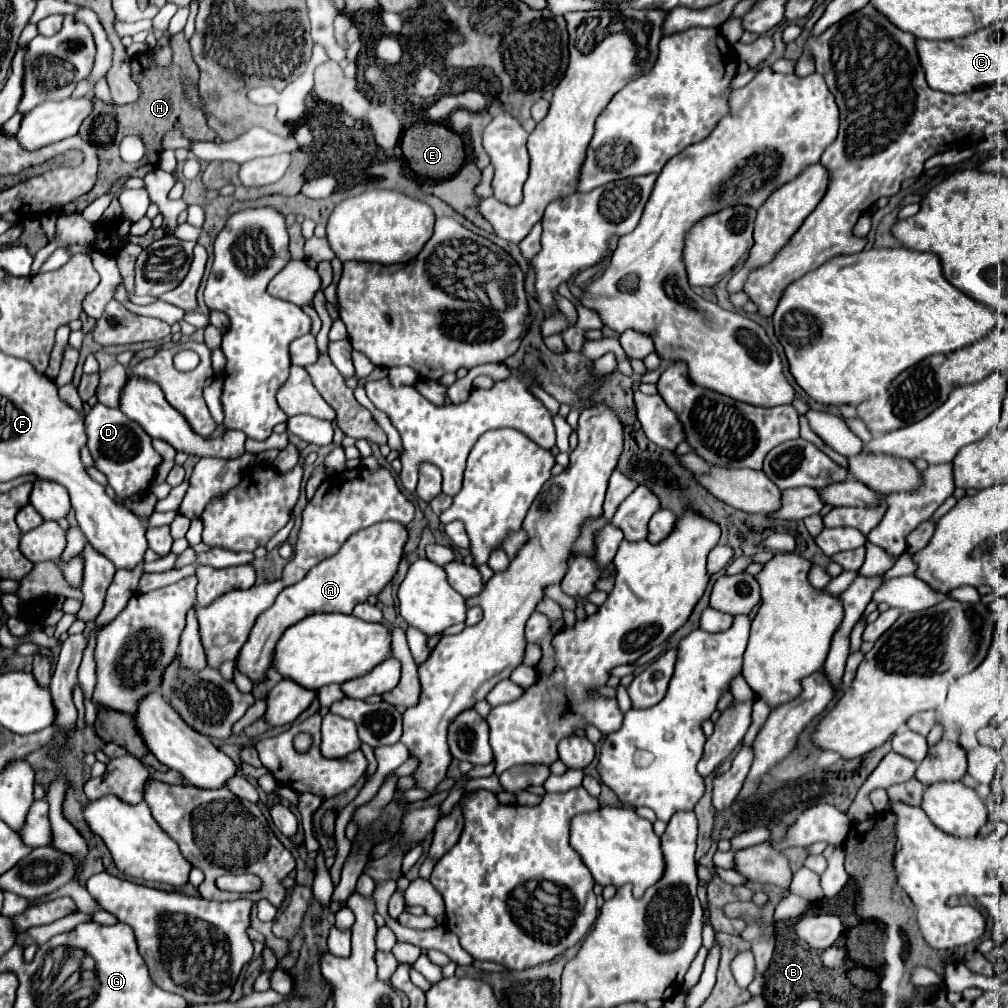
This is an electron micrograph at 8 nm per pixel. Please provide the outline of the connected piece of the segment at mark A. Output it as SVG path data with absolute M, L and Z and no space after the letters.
M380 522L366 530L352 534L350 540L346 540L346 544L340 548L338 554L314 566L304 576L302 582L284 588L278 594L276 604L256 618L252 632L248 636L248 642L242 646L238 654L238 660L236 660L238 672L248 676L252 684L264 682L266 672L274 664L274 648L286 628L318 612L352 614L356 604L364 602L370 594L378 594L396 574L406 540L408 540L408 532L398 522Z

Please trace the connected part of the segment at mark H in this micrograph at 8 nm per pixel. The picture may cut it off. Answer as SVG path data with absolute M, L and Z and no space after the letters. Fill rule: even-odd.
M184 34L172 36L170 44L172 44L174 60L172 60L172 64L168 68L156 68L156 65L152 62L152 53L150 52L141 54L138 58L132 60L132 78L139 84L142 91L136 102L126 104L126 106L108 106L108 104L98 100L98 104L94 104L94 112L90 114L90 118L92 118L90 140L96 144L98 154L100 154L100 172L98 172L98 182L96 182L98 186L90 192L92 198L102 196L114 184L114 180L122 176L122 172L124 172L124 177L144 178L146 174L155 168L154 164L158 164L158 156L164 150L162 148L164 134L174 130L174 128L182 130L184 136L190 138L190 140L214 140L216 138L216 132L208 126L206 118L200 112L194 112L194 108L190 108L190 104L186 104L186 98L182 96L182 86L180 86L182 72L186 72L186 76L190 76L194 82L198 80L198 66L192 60L190 46L188 46ZM143 72L144 84L142 82ZM128 134L138 134L141 137L146 136L148 140L154 140L154 156L150 156L148 162L142 160L140 164L137 163L135 166L124 162L126 168L120 170L122 158L118 156L118 144Z

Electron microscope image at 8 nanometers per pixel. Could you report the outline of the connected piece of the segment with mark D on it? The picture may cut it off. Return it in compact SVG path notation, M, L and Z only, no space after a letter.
M98 402L86 416L86 434L88 450L94 456L96 468L106 474L108 484L118 494L118 500L132 494L142 494L148 488L158 464L162 462L162 456L154 450L152 438L144 432L144 428L140 428L134 420L122 416L120 410L106 408Z

